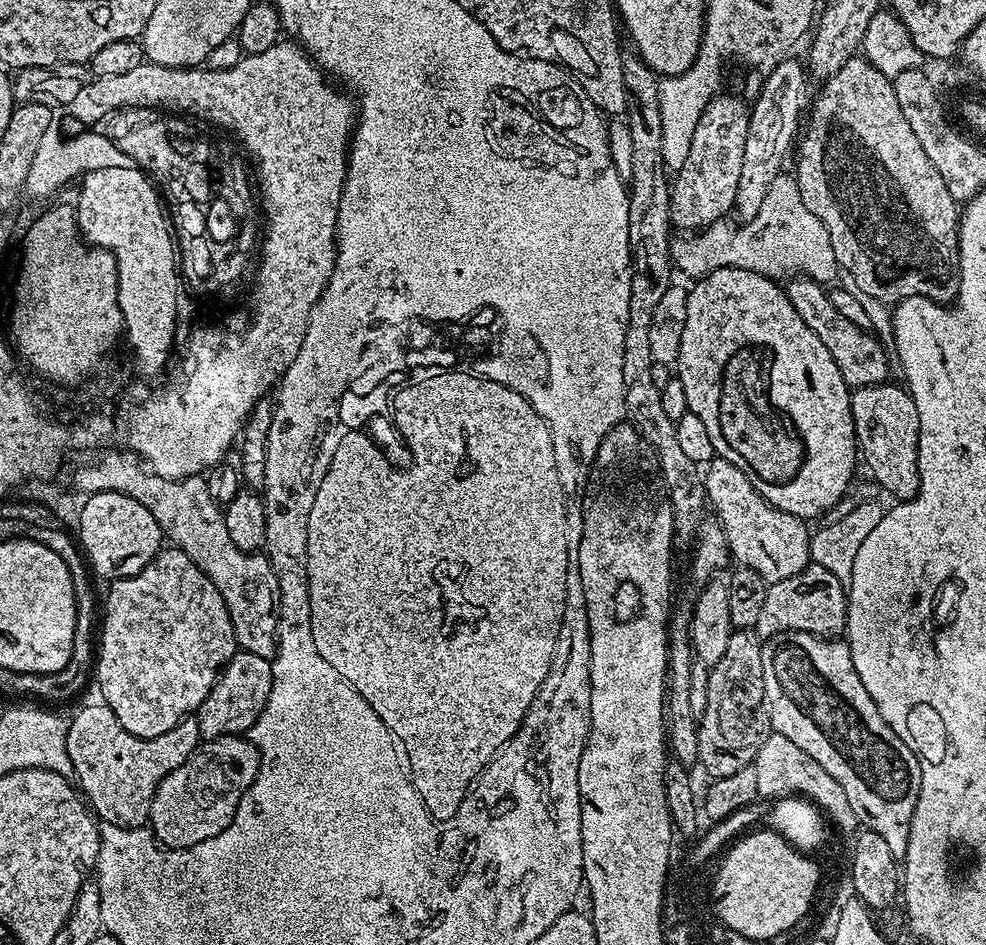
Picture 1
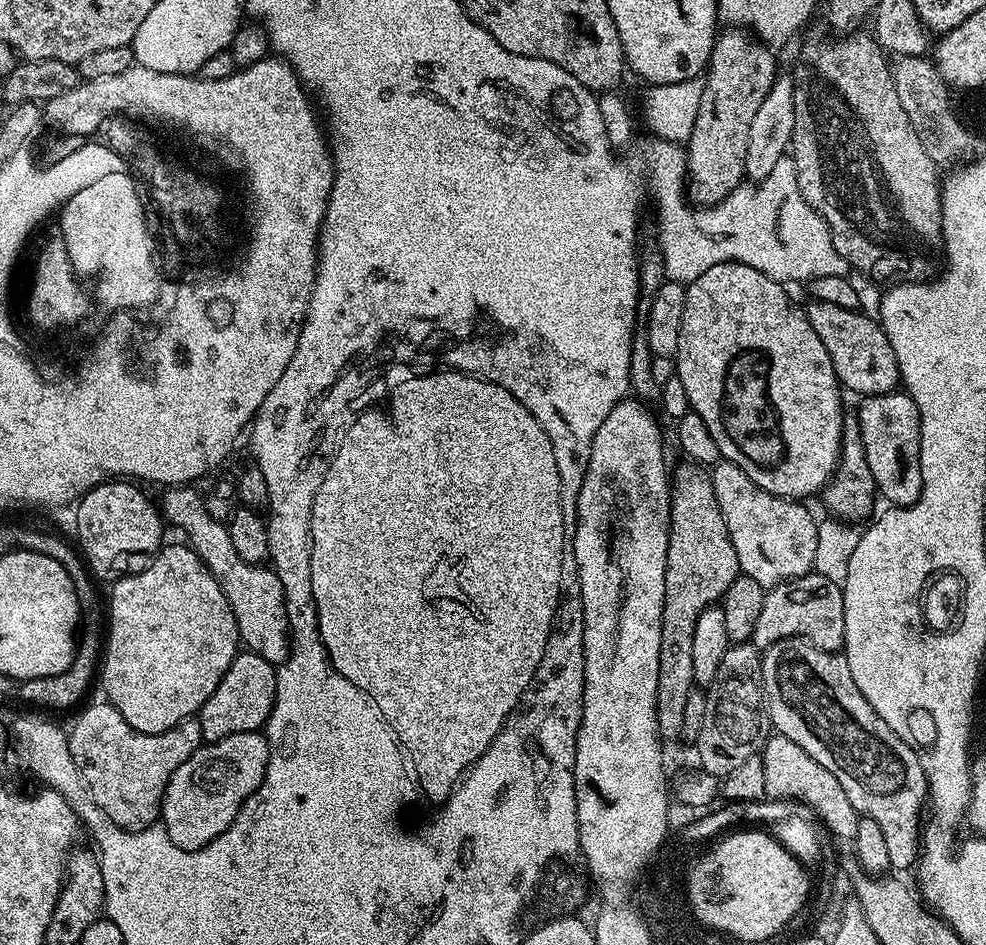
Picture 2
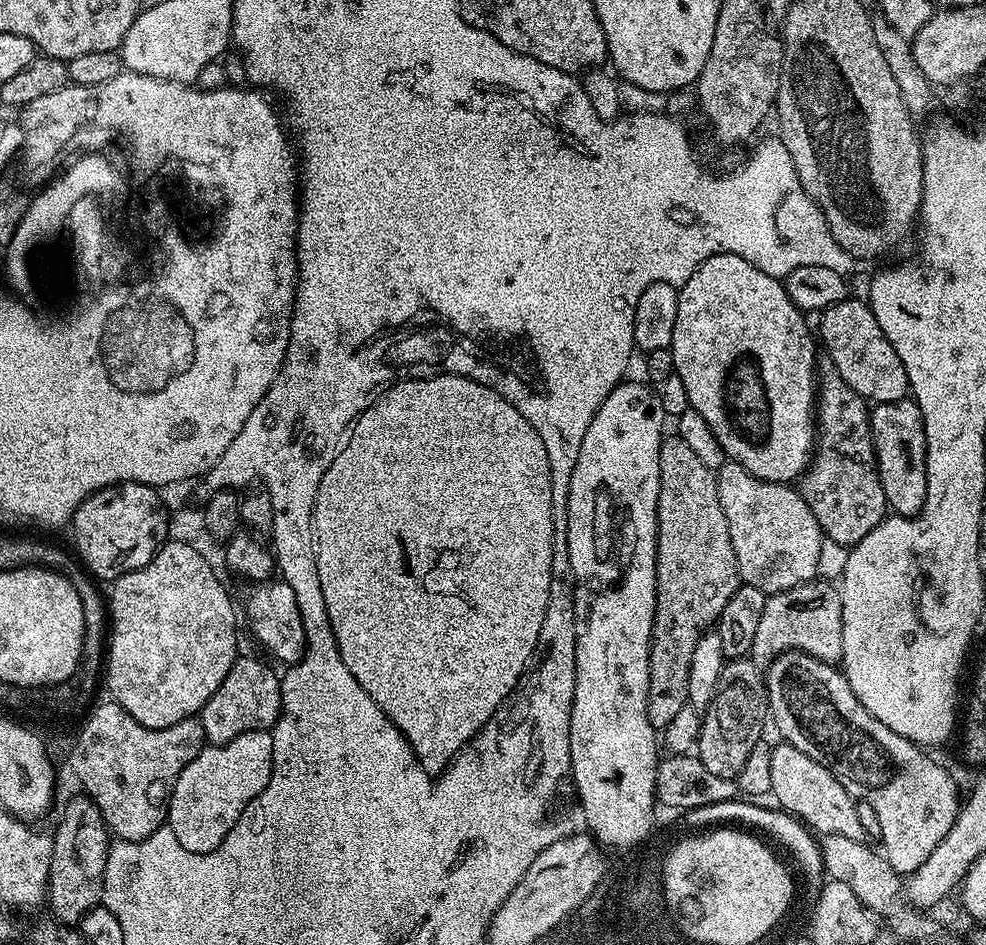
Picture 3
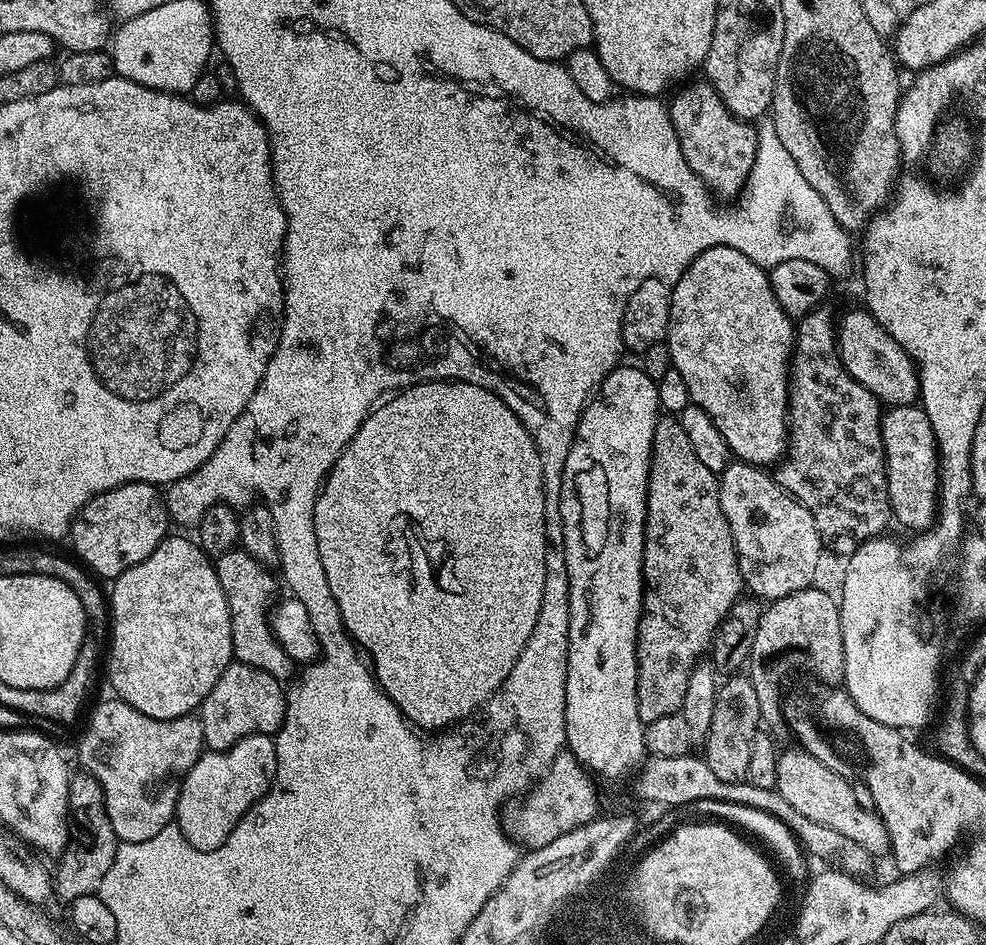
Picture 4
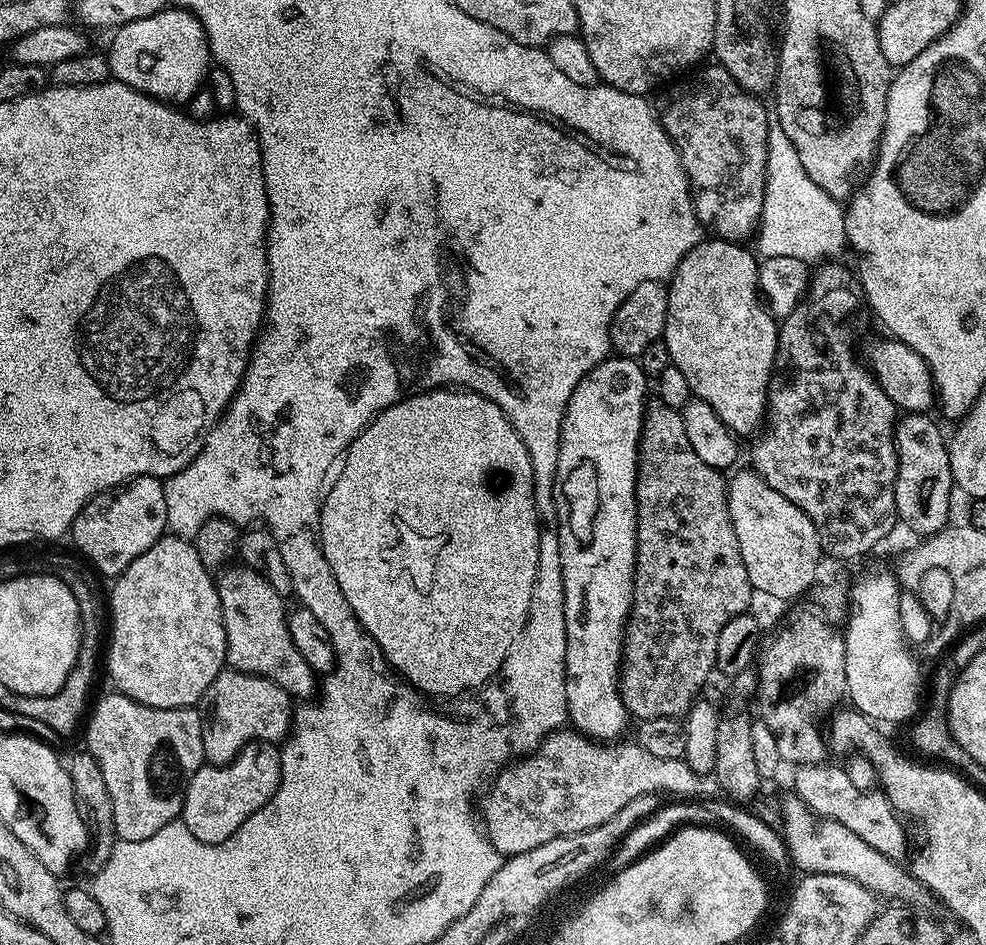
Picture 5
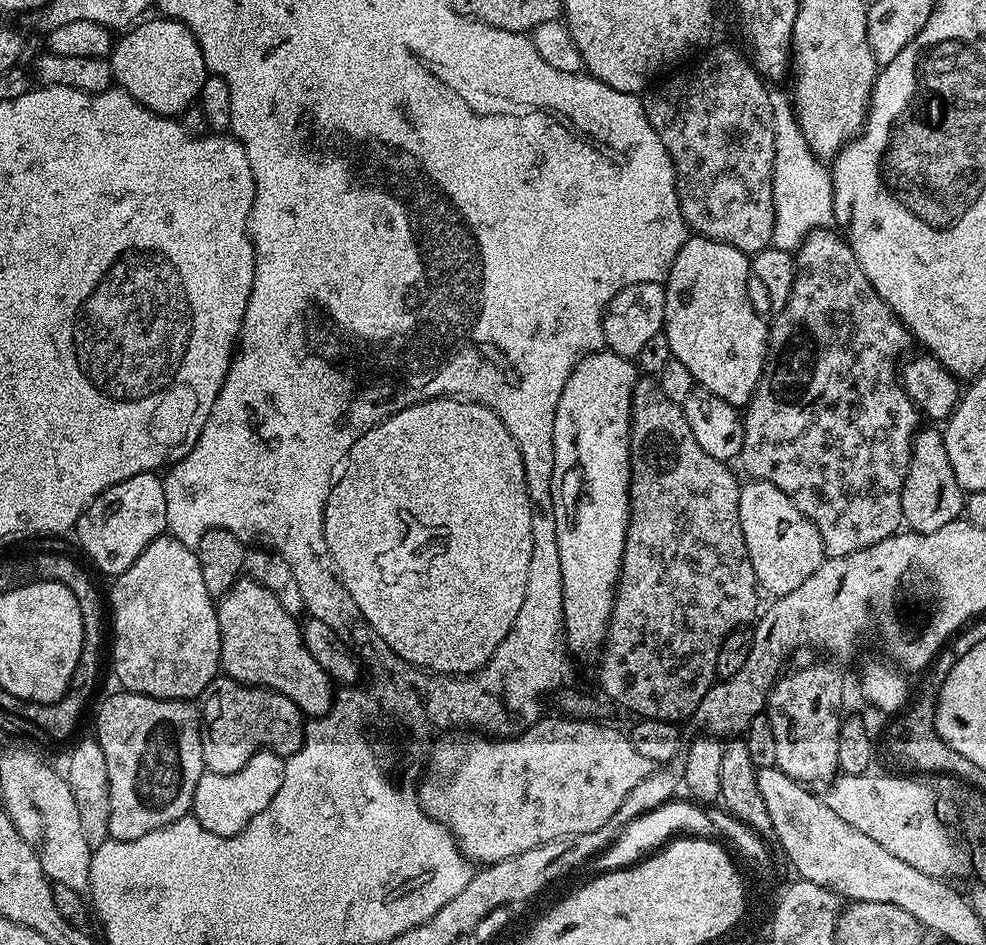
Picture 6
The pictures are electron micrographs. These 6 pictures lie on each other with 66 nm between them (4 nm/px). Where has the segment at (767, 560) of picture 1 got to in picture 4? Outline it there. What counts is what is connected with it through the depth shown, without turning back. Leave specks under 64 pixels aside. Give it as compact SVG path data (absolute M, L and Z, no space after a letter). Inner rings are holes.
M733 462L728 469L719 473L720 505L722 514L726 514L726 522L730 526L730 534L734 538L734 546L738 554L738 566L744 579L744 587L753 597L764 602L778 598L786 598L786 594L794 594L798 590L809 587L820 568L820 531L814 526L814 518L810 518L810 510L796 501L771 475L768 476L763 467L743 462Z

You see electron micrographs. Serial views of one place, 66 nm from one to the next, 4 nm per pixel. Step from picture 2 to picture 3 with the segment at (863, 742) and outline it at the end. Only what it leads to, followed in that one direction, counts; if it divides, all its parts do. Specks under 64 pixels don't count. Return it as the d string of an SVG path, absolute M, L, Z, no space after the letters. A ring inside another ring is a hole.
M783 652L766 669L768 710L771 723L781 732L783 739L802 754L814 758L826 770L830 770L852 795L853 800L870 802L878 814L881 834L879 843L884 843L882 855L901 878L907 878L930 858L934 846L946 838L950 826L954 826L956 815L962 807L962 792L956 789L956 780L940 764L931 760L921 745L911 744L902 734L894 734L890 726L882 726L862 702L850 690L850 682L836 664L827 664L805 652Z

